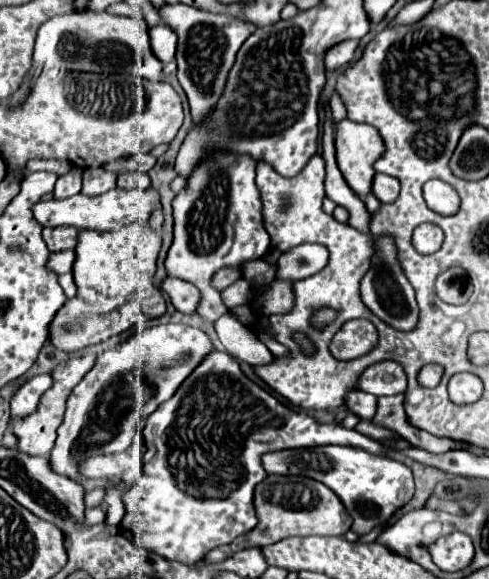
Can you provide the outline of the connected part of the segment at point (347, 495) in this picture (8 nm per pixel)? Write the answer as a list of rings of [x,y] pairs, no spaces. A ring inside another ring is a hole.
[[[352,446],[276,450],[262,456],[262,466],[268,474],[308,476],[334,490],[334,494],[342,500],[348,514],[352,516],[352,530],[358,534],[366,534],[380,522],[386,522],[402,504],[414,496],[414,480],[408,466],[388,456],[374,456]]]

